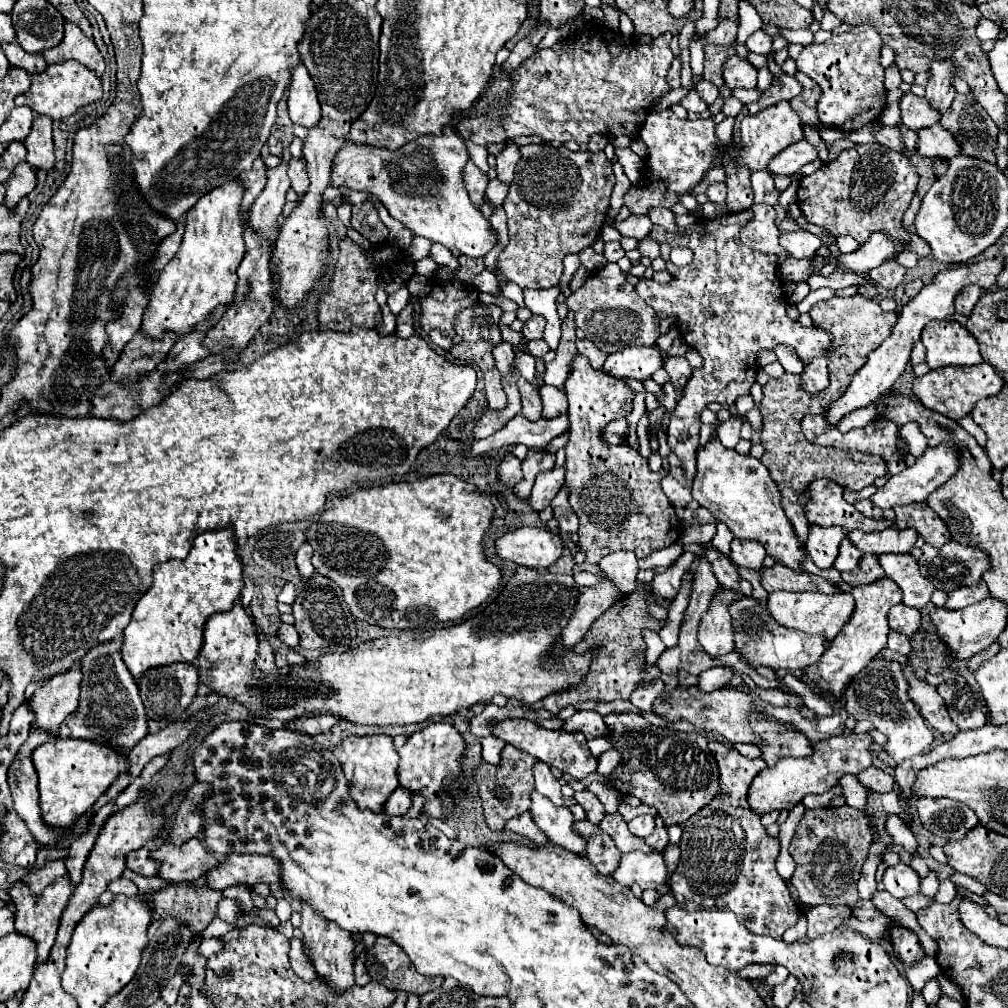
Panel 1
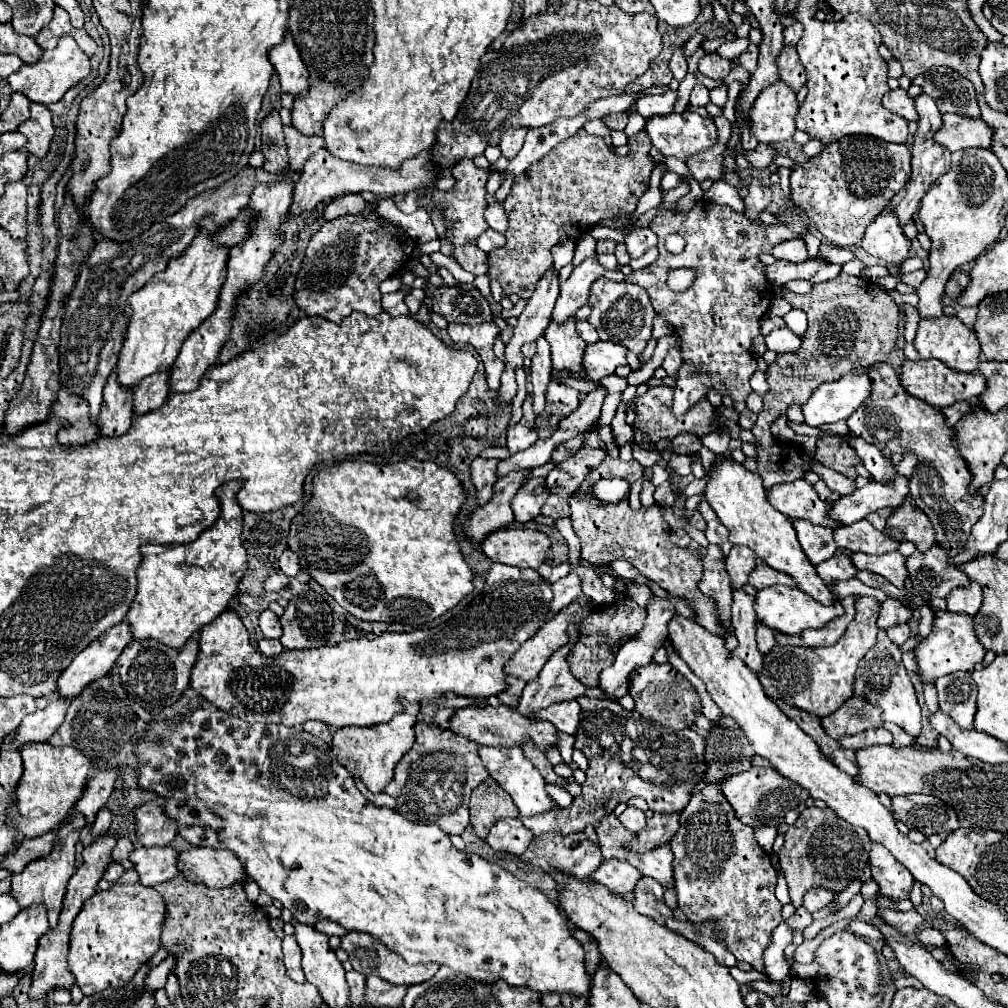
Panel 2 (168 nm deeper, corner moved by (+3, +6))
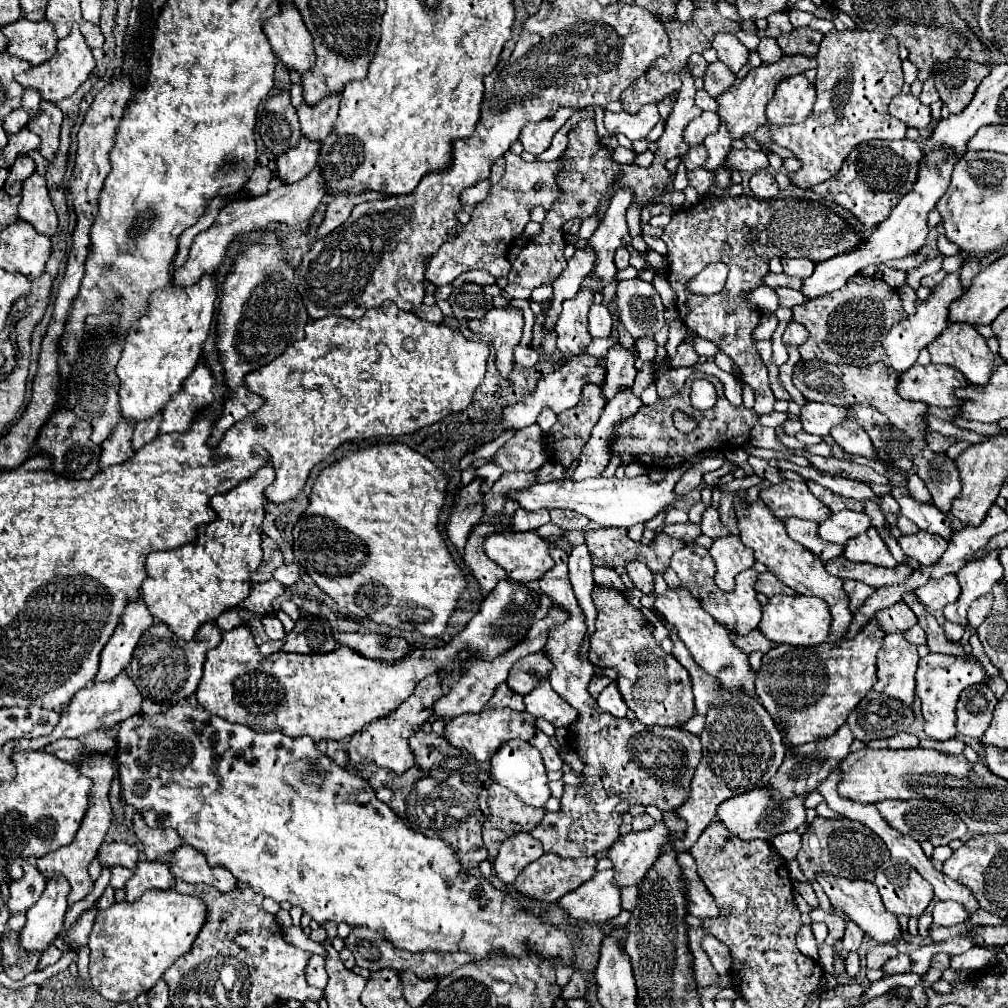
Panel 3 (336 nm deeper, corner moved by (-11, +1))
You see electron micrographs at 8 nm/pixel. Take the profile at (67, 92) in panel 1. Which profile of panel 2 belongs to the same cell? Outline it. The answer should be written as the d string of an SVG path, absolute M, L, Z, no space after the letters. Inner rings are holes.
M62 34L54 50L44 50L44 54L36 64L22 64L18 72L8 76L8 84L14 92L22 92L32 102L52 104L52 102L58 102L68 88L72 88L88 74L90 74L90 58L80 50L80 46L72 36Z

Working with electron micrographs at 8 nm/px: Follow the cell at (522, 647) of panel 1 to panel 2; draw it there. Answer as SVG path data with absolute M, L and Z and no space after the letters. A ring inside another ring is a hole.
M492 564L488 574L486 574L484 590L472 600L472 604L468 608L462 610L462 614L454 616L452 620L448 620L442 626L436 626L436 628L430 628L430 630L414 630L414 632L408 632L408 634L388 632L388 634L384 634L380 638L374 638L374 640L346 640L346 642L338 642L334 646L322 646L322 648L310 648L310 650L282 650L280 654L270 656L270 658L262 656L254 646L250 646L250 640L246 638L246 628L244 628L242 620L238 618L238 614L232 612L232 610L226 610L216 620L202 626L202 630L200 630L200 652L198 652L198 658L196 658L196 666L192 668L190 688L196 690L206 702L214 704L216 708L220 708L220 710L224 710L232 716L238 716L244 722L250 722L250 724L254 724L254 722L280 722L284 726L298 726L298 724L304 724L308 720L320 720L320 722L324 722L328 726L334 726L334 728L376 726L376 724L382 724L382 722L390 722L392 716L400 712L400 706L396 704L398 696L408 698L410 702L422 702L422 700L432 702L432 700L436 700L436 698L440 698L448 692L454 692L458 696L470 696L470 698L484 700L484 698L496 696L496 694L500 694L502 690L508 688L506 674L504 674L504 664L508 662L508 658L512 658L512 654L520 648L520 644L526 642L526 638L532 638L536 634L536 630L540 628L540 622L548 614L550 600L552 600L552 590L536 570L522 570L522 568L512 568L512 566L504 566L504 564Z

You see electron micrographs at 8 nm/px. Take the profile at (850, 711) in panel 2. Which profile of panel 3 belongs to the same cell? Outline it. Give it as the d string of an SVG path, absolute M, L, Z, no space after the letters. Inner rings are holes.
M868 691L866 697L848 715L848 727L854 739L868 743L872 739L886 739L900 731L908 731L914 721L914 711L888 695Z

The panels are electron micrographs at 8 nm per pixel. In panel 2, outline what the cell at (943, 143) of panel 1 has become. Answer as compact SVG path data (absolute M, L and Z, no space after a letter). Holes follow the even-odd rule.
M944 114L944 126L936 134L936 142L942 142L950 152L962 148L990 148L992 146L992 128L982 118L966 118L960 114Z

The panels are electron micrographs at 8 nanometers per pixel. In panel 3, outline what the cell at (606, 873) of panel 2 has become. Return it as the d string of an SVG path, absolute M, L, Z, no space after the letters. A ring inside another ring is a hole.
M614 869L598 871L588 883L564 895L558 905L574 919L586 919L602 925L620 915L620 891L622 887L614 883Z

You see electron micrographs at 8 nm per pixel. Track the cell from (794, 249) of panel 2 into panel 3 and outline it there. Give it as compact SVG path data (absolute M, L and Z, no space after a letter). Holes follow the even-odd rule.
M784 257L782 267L784 267L786 275L800 277L800 279L810 277L814 271L814 263L810 259L788 259L788 257Z

